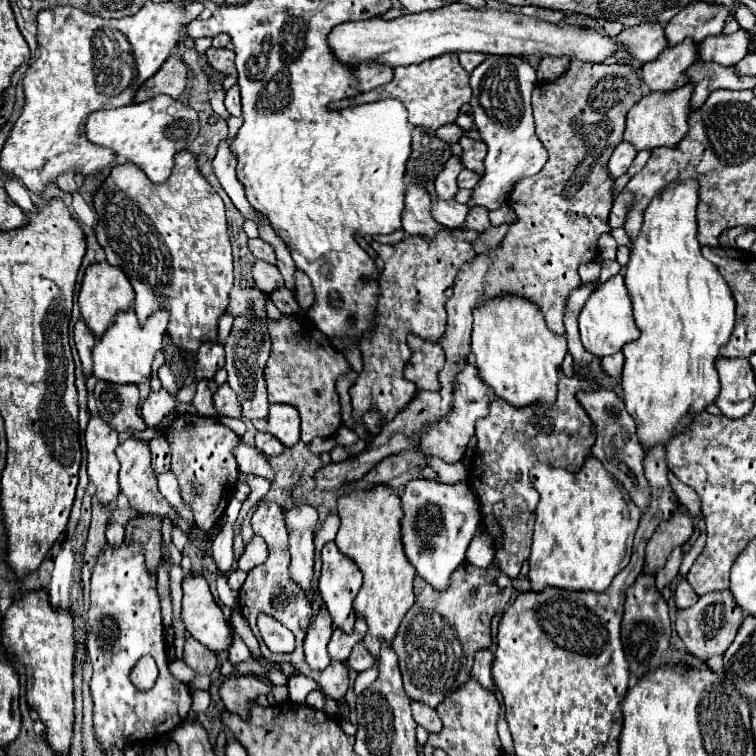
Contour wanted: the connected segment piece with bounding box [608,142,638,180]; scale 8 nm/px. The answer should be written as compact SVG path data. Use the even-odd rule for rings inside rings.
M620 142L616 146L616 150L614 150L614 154L610 156L610 162L608 162L608 170L610 170L614 180L628 170L628 166L636 158L636 154L638 154L638 150L630 142Z

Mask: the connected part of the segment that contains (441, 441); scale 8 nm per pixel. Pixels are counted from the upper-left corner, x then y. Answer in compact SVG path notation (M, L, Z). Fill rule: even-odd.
M470 354L468 358L464 358L464 362L460 362L460 374L456 374L452 410L444 418L440 418L440 422L426 426L426 430L422 432L422 438L420 438L420 450L424 454L438 456L448 464L462 460L466 444L474 436L476 420L488 414L488 406L494 398L496 396L492 394L492 390L488 390L488 386L484 386L484 382L480 382L480 376L476 374L476 366L472 366L472 354Z

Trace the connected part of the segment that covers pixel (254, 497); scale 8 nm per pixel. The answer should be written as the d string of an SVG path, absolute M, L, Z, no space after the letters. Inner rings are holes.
M240 474L240 482L242 484L248 484L250 486L250 498L247 498L242 504L242 510L240 510L240 516L238 516L238 520L236 520L236 524L234 524L234 530L242 524L242 520L244 520L244 516L250 512L250 508L252 506L256 506L256 502L259 502L270 489L271 482L262 478L262 476L248 476L248 474Z

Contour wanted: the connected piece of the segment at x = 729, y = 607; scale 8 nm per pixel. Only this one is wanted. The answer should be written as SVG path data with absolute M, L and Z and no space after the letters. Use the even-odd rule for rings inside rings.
M710 592L698 598L696 604L692 604L690 608L678 610L676 612L676 632L682 638L682 642L686 644L686 650L694 656L700 658L702 662L716 656L716 654L724 654L726 648L732 644L740 624L742 624L744 612L740 610L740 606L736 606L736 600L732 598L732 592Z

